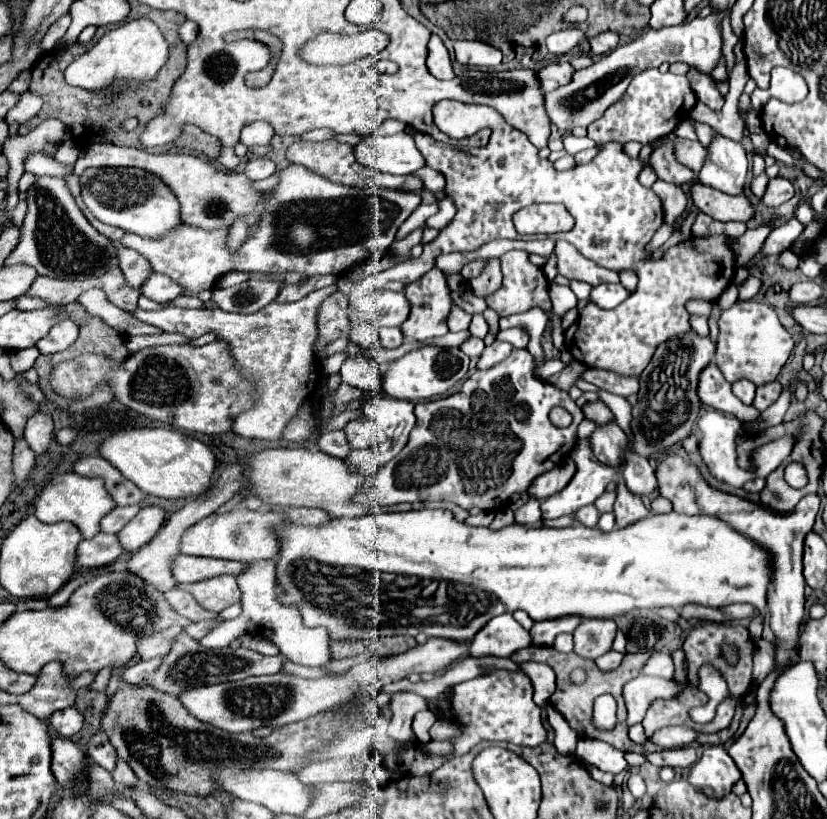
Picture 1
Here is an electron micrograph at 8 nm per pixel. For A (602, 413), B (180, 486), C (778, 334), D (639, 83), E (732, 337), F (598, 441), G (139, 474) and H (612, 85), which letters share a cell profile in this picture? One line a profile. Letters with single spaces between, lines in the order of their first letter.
A
B G
C E
D
F
H

